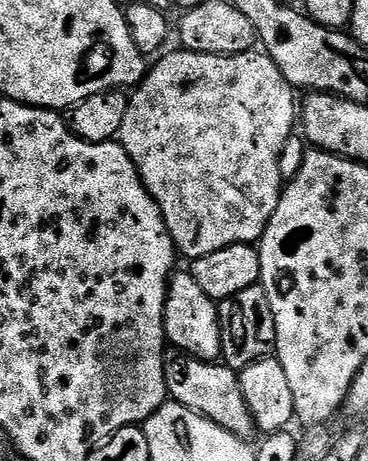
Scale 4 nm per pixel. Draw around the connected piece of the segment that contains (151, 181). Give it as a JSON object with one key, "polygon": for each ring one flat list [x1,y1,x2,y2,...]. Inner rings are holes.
{"polygon":[[183,49,175,50,161,54,155,60,157,63,151,64,144,82,131,92,118,142,134,161,140,179,144,183,144,188,152,194,153,201,160,207,162,217,166,221,166,229,170,233,177,252,183,258,185,255,185,260,191,261,198,257,206,257,206,253,218,253,218,249,226,249,235,243,255,244,263,237,270,217,274,217,274,209,278,209,282,190,278,161,286,141,294,133,295,127,292,126,295,123,297,126,298,123,298,99,296,103,297,92,286,81,286,77,282,77,278,65,274,65,274,61,269,55,265,55,263,50,253,49,237,55,211,55,210,53,198,53]]}

